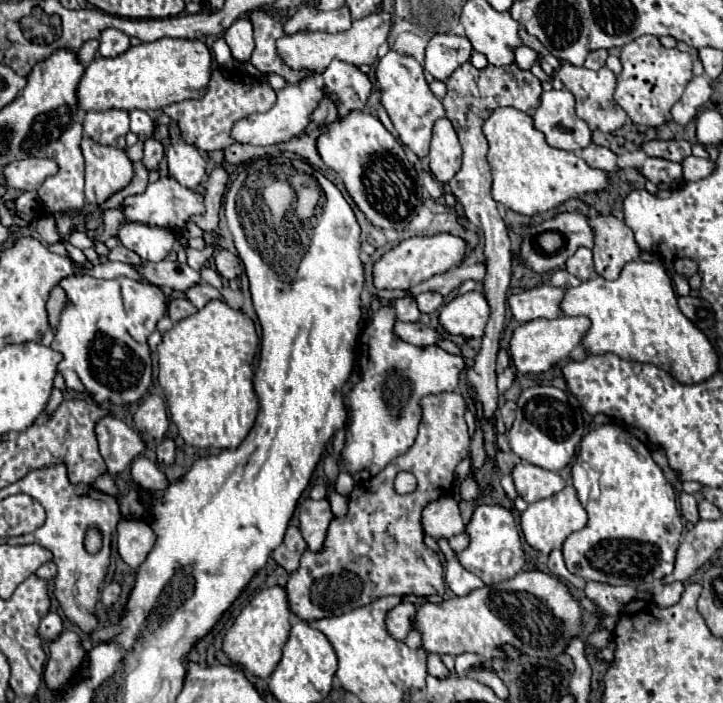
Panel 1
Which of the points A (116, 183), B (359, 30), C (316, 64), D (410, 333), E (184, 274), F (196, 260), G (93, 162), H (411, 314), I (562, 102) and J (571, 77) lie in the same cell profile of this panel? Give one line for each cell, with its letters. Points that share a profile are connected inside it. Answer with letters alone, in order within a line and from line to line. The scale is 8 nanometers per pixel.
A G
B C
D
E
F
H
I
J

